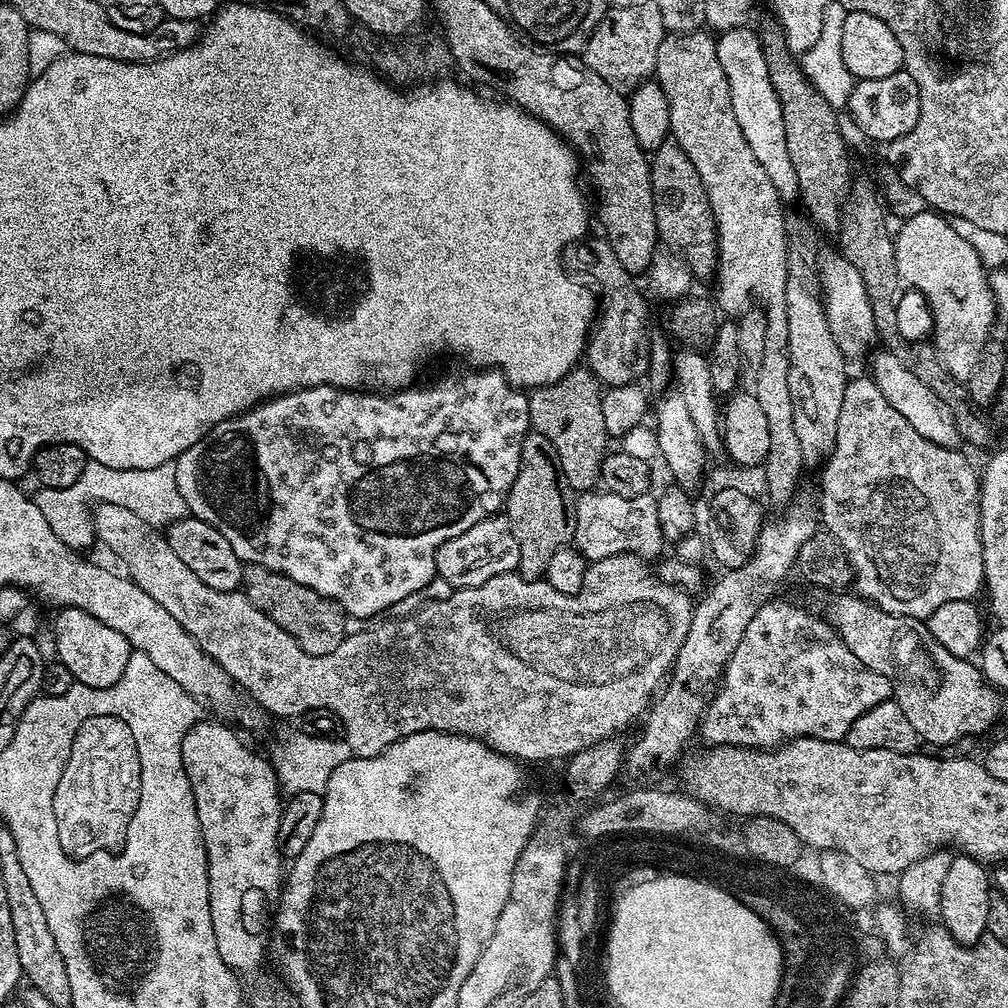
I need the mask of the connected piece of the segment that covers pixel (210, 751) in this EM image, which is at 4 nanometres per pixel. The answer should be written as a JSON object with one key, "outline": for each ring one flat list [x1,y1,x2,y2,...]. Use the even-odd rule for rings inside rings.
{"outline":[[207,718,201,719,193,724,192,729,182,738,182,762,186,774,192,783,192,793,194,794,194,806,198,814,198,822,202,830,204,845,208,851,208,893,210,894,210,922,214,926,214,938,218,942,218,954,222,954,222,960,232,967,233,972,243,974,243,972,256,972,264,964,264,940,260,937,260,916,269,915,270,904,264,900,279,897,282,891,282,857,278,846,278,826,280,825,280,810,282,807,282,789,276,779,275,769,267,759,264,760,256,752,251,752,246,745,240,741,241,733,235,727,227,723,215,724]]}

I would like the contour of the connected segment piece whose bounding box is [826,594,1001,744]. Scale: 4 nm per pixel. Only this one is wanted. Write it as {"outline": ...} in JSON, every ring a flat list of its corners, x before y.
{"outline":[[848,594,833,595,836,597,829,602,826,611,828,623,842,638,842,642,846,642,858,662,892,681,891,699,902,706,902,714,906,714,910,726,914,726,917,737,923,743,948,744,964,737,976,738,979,732,986,731,999,718,1001,693,985,680,984,673,971,659,963,660,950,654,950,650,946,650,946,646,942,646,942,642,930,634,925,621,890,614,859,594,844,595]]}

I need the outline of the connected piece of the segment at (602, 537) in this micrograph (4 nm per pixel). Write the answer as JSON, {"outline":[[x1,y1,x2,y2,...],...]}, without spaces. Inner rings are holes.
{"outline":[[593,490,576,496,576,529,572,535,574,546,591,562,617,555,638,555,645,560,656,557,666,541,658,517,658,498,647,492,636,497,622,497,607,490]]}

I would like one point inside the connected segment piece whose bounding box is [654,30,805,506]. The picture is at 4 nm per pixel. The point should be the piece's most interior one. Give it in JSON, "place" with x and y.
{"place":[751,243]}

